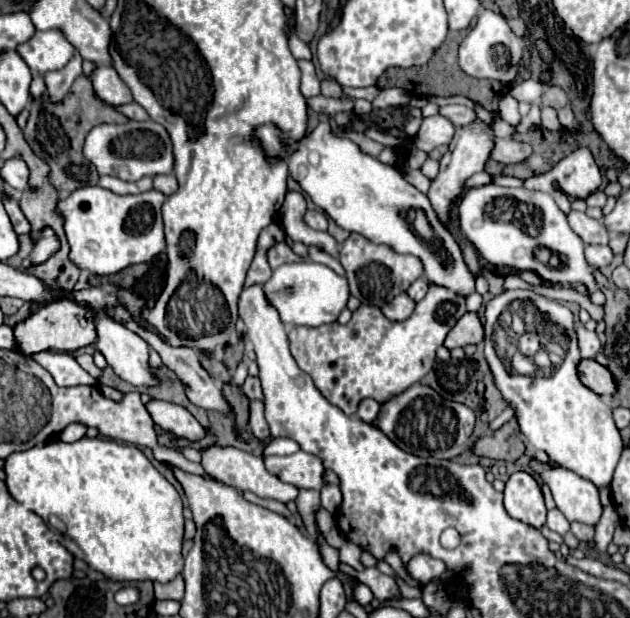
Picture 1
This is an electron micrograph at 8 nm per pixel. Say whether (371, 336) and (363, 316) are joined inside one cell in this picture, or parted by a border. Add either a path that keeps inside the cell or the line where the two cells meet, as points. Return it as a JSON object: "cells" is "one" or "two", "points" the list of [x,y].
{"cells":"one","points":[[366,334]]}

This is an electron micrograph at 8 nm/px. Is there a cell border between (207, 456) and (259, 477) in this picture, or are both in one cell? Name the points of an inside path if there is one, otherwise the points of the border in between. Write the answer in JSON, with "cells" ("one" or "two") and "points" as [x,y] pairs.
{"cells":"one","points":[[234,465]]}

